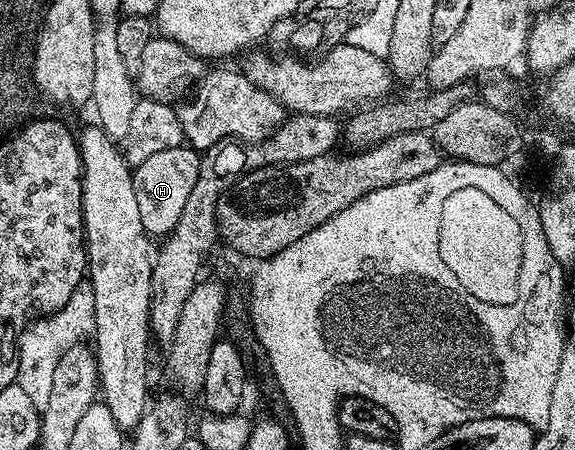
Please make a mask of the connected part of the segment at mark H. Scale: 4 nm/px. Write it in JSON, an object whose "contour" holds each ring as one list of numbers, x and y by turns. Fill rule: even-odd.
{"contour":[[184,146,161,150,150,158,145,158,145,162,134,165,133,190,137,194,141,226,145,226,148,237,166,237,177,226,177,218,181,218,181,210,185,210,185,202,189,202,189,194,199,177,200,159,200,153,196,149]]}

